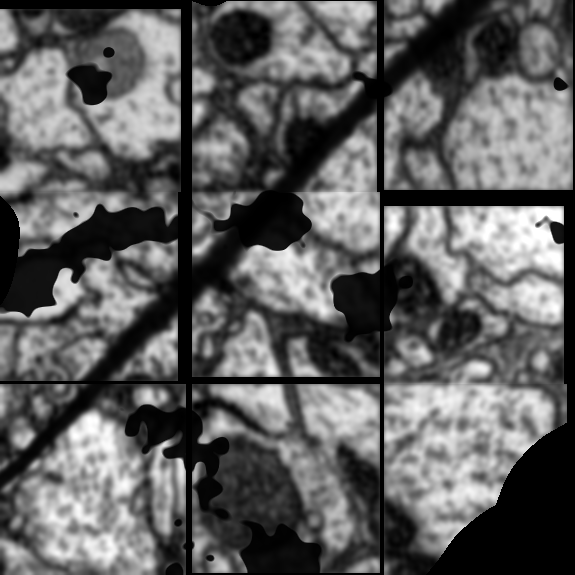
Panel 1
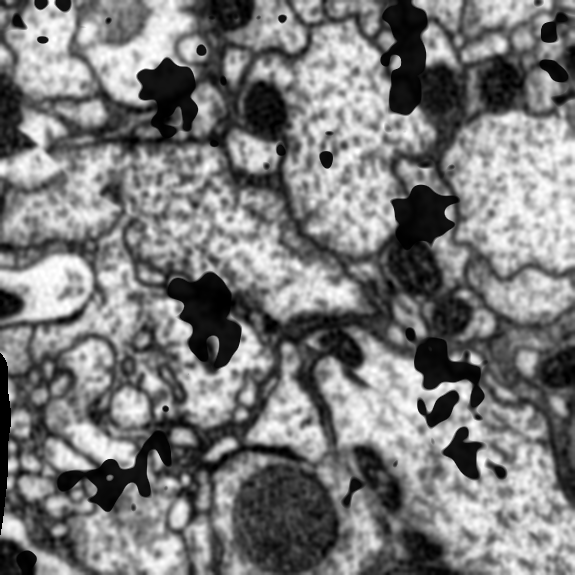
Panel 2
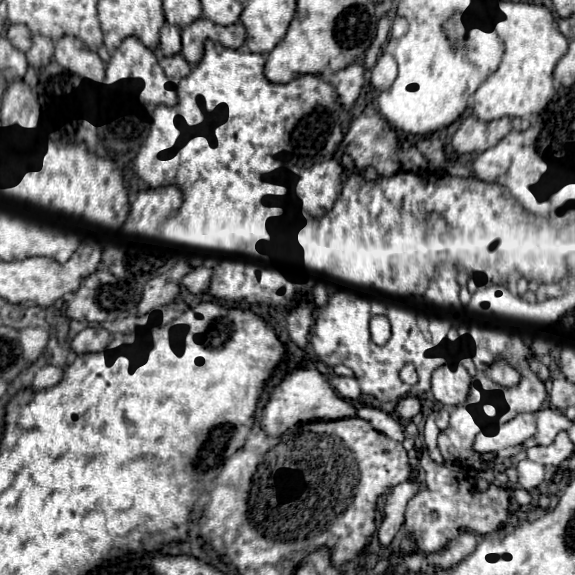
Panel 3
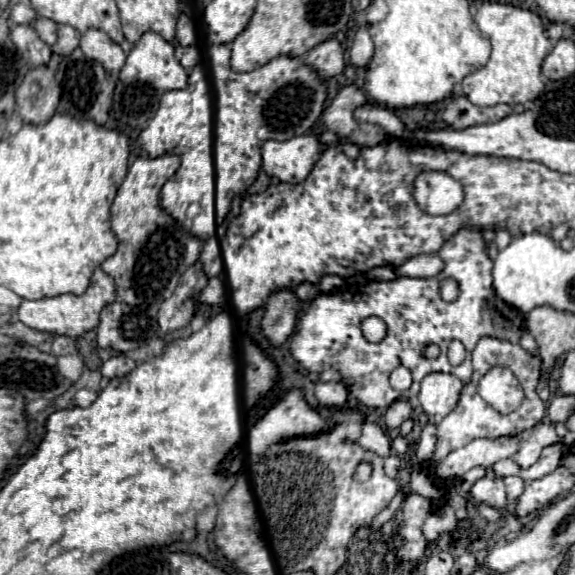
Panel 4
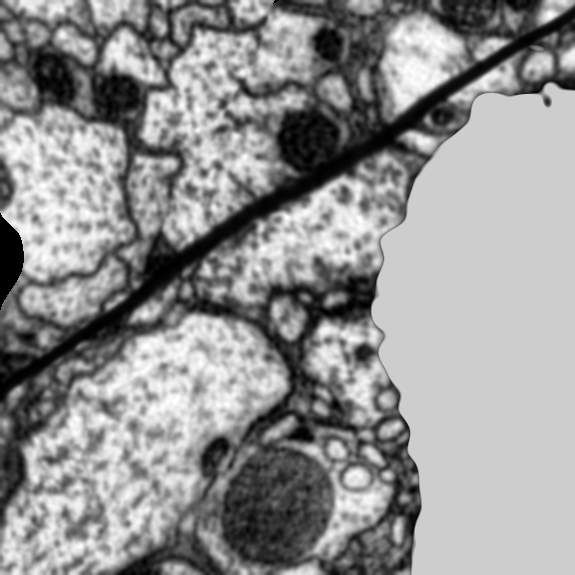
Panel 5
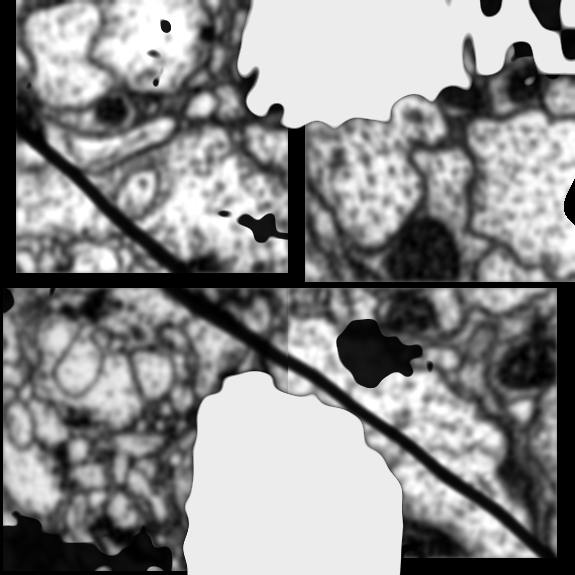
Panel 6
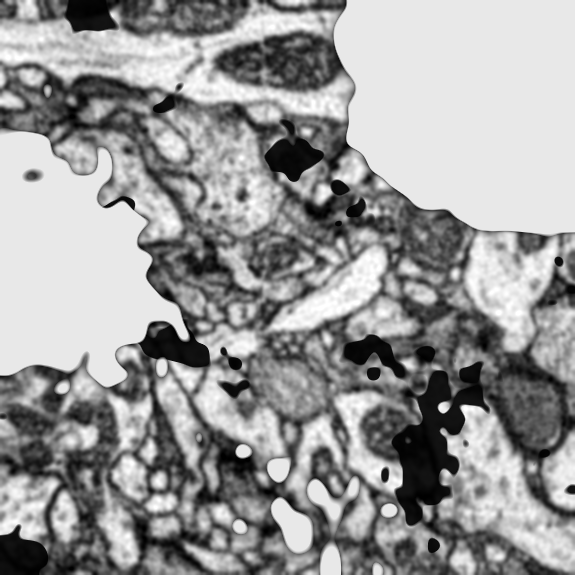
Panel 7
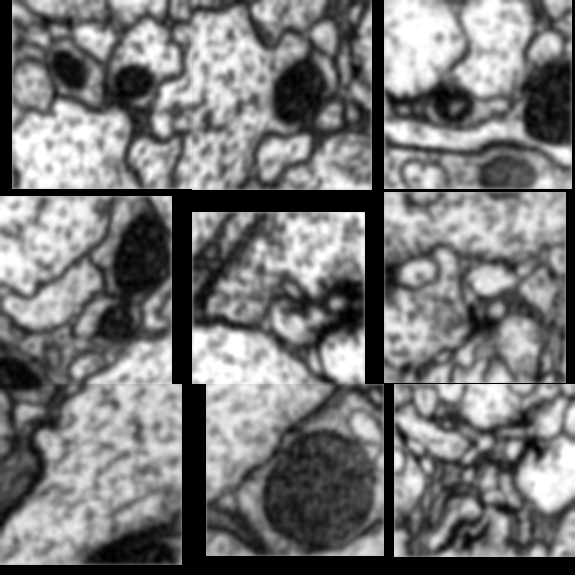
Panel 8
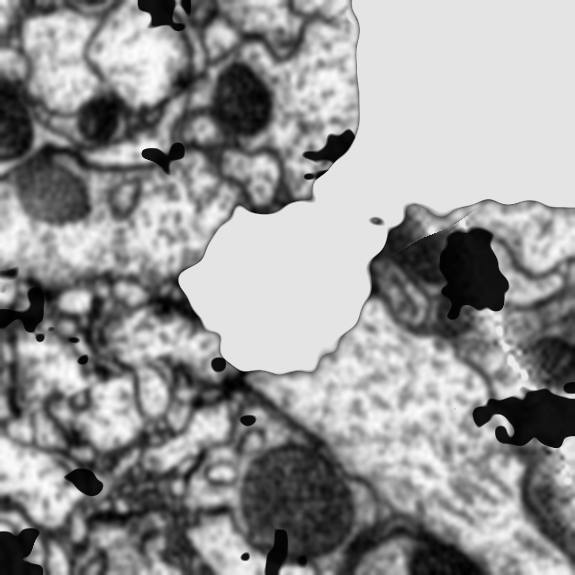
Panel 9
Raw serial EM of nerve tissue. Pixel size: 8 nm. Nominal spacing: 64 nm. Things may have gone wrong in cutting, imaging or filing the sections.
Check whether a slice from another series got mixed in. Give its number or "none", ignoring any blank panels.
7

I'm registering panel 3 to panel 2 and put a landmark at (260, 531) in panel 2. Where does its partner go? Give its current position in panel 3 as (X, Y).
(331, 492)

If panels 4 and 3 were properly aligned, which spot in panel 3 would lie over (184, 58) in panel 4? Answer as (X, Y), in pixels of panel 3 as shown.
(167, 67)

